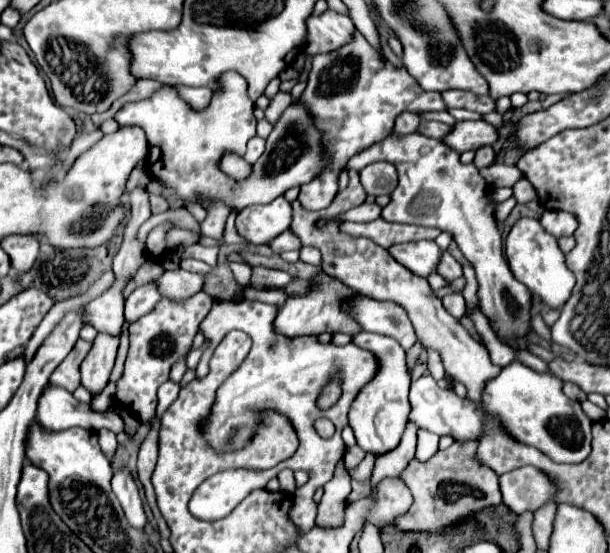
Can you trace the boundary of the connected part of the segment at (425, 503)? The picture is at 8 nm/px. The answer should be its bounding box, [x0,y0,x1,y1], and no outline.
[396,442,502,534]

